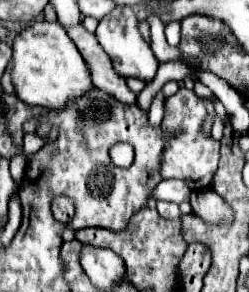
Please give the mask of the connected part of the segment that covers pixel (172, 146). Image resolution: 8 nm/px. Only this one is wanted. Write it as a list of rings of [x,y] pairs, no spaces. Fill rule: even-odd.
[[[181,87],[173,97],[165,99],[165,109],[167,111],[165,111],[165,119],[161,123],[161,129],[169,133],[169,139],[167,139],[167,145],[163,149],[163,161],[161,161],[161,177],[163,179],[181,179],[191,189],[207,189],[211,185],[211,179],[213,179],[213,175],[217,171],[217,163],[219,163],[220,159],[220,142],[207,139],[205,133],[203,133],[203,127],[201,127],[203,119],[207,115],[207,111],[205,111],[207,101],[215,101],[215,97],[201,99],[191,89],[185,89],[185,87]]]

